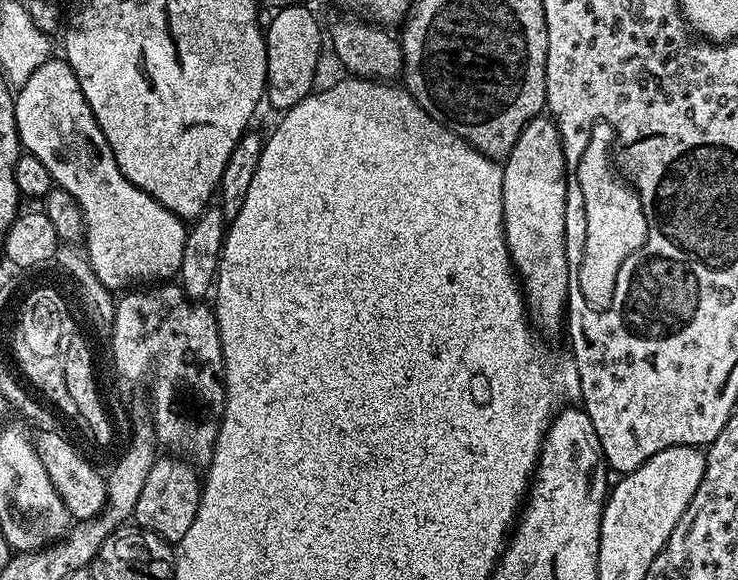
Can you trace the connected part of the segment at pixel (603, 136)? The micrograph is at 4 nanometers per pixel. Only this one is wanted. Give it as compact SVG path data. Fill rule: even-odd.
M599 120L591 128L590 140L578 164L578 182L586 214L586 246L579 266L582 296L596 309L609 309L614 300L618 270L626 258L640 249L648 236L645 210L640 196L612 170L609 148L615 145L612 124Z

